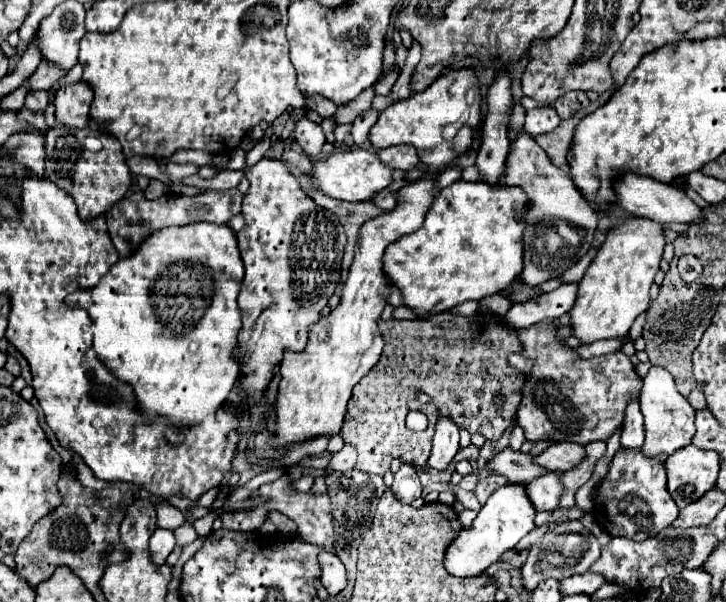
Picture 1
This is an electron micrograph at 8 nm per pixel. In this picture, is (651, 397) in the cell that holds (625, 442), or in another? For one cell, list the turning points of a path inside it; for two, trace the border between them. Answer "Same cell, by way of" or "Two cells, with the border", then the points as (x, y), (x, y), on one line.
Two cells, with the border (639, 400), (640, 409), (643, 415), (643, 428), (645, 431), (645, 441), (641, 449)

